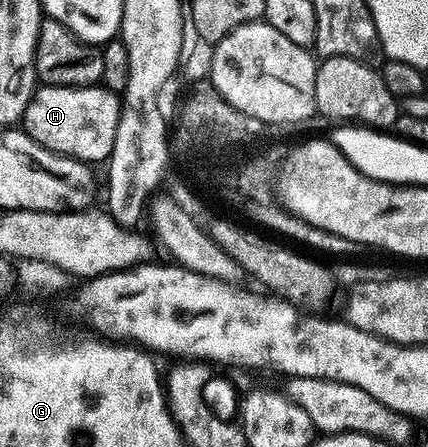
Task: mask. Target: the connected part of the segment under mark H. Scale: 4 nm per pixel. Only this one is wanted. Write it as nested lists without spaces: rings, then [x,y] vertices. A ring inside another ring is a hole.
[[[40,84],[25,107],[21,128],[41,147],[78,161],[106,162],[120,140],[120,94],[99,85],[61,87]]]

